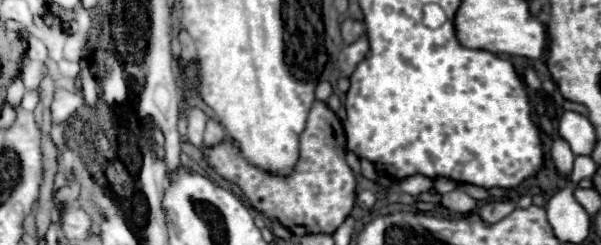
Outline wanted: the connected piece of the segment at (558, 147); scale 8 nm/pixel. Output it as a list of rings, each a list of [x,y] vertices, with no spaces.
[[[556,137],[554,145],[552,145],[552,161],[554,161],[554,167],[560,175],[570,175],[572,173],[574,155],[572,155],[568,143],[564,143],[564,139],[560,139],[560,137]]]

